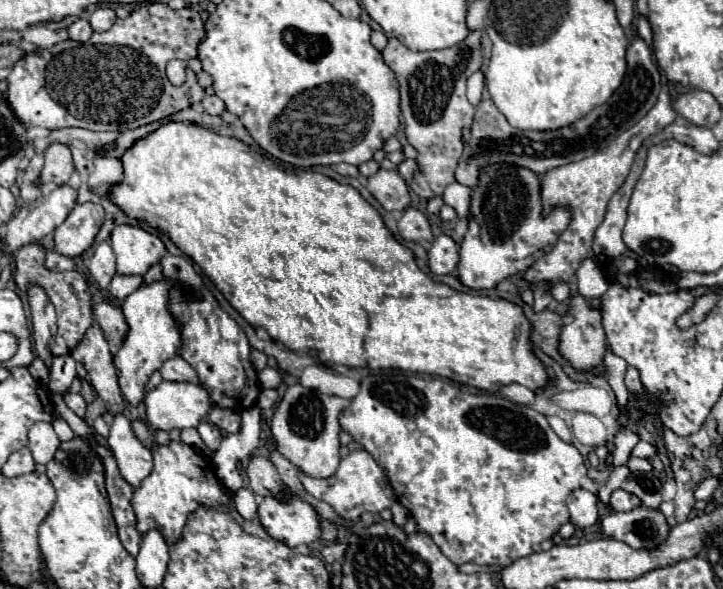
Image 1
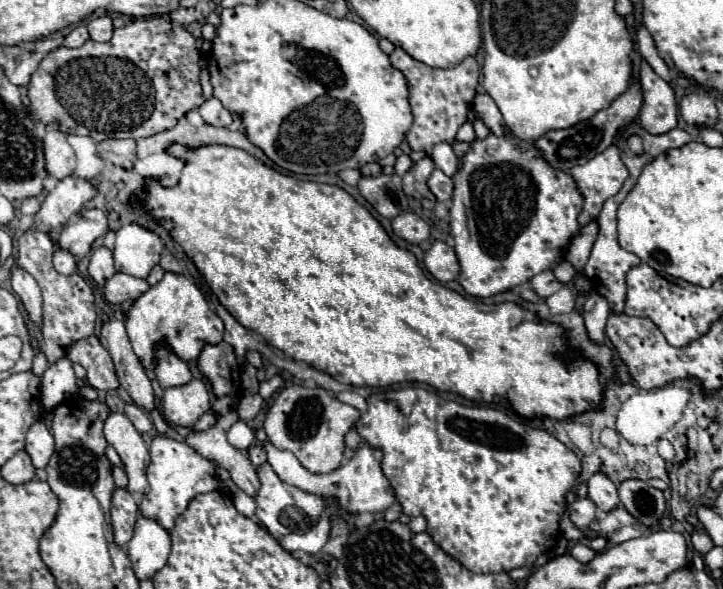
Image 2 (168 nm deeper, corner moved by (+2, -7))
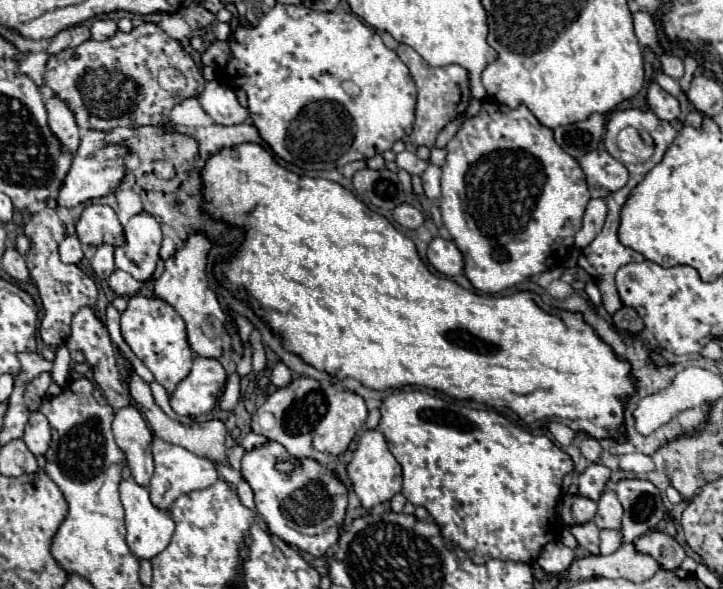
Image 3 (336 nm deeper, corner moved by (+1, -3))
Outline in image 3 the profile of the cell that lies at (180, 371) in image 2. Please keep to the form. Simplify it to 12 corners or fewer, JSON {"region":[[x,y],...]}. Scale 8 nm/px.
{"region":[[130,296],[122,338],[168,396],[192,368],[180,314]]}

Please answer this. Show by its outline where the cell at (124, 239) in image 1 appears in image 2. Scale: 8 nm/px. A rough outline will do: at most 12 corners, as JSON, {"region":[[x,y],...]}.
{"region":[[137,224],[117,230],[115,270],[147,278],[163,242]]}

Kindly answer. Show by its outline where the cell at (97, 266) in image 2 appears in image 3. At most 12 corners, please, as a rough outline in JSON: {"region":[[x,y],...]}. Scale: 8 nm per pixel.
{"region":[[100,244],[90,264],[98,278],[116,270],[114,246]]}

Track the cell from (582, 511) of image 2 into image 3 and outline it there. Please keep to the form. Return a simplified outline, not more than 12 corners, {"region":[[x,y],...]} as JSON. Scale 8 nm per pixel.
{"region":[[564,494],[564,524],[586,524],[596,516],[596,502],[580,494]]}

